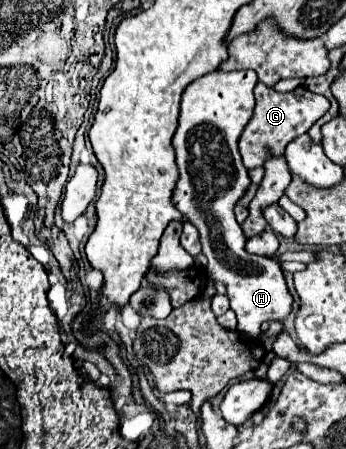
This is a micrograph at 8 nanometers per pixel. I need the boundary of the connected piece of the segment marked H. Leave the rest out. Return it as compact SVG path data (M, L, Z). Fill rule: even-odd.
M235 70L235 72L209 72L197 80L193 80L181 98L181 114L179 114L179 128L175 132L173 144L177 152L177 164L179 164L179 188L175 188L175 206L183 216L195 224L195 228L201 234L203 254L207 256L207 272L213 280L221 280L227 284L227 296L231 300L231 310L237 314L237 330L245 332L249 336L255 336L255 330L263 322L271 320L283 320L291 312L293 298L287 290L283 270L277 260L255 256L245 252L245 236L241 226L235 220L233 208L237 200L245 194L247 186L251 184L247 168L241 162L241 154L237 148L237 140L247 126L247 120L251 118L253 108L253 88L257 84L257 76L251 70Z

